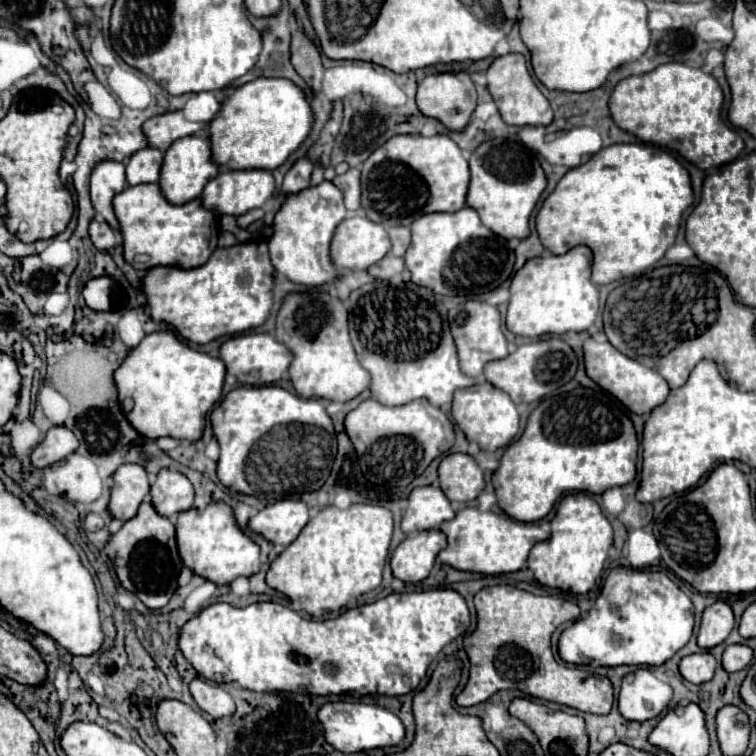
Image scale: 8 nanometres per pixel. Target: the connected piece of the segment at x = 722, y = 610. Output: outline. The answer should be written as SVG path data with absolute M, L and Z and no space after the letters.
M717 600L715 604L707 606L703 612L703 620L701 620L699 636L697 636L699 648L709 650L709 648L725 642L725 638L731 634L733 626L735 626L735 618L733 618L733 610L727 602Z

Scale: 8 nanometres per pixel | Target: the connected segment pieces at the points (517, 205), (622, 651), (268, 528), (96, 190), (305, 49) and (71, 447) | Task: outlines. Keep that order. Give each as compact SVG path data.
M495 138L483 142L469 158L469 194L467 206L481 214L481 222L501 238L527 238L529 216L547 186L547 178L535 154L521 142Z
M621 566L609 572L589 614L561 634L559 656L589 666L659 666L689 642L693 626L693 602L665 572Z
M279 500L265 506L253 518L249 518L247 528L253 534L263 536L271 544L291 544L309 520L309 508L301 500Z
M97 162L93 166L93 174L89 178L89 190L91 190L91 202L95 212L103 220L109 222L113 230L119 230L119 222L113 212L113 196L125 190L125 164L123 162Z
M297 30L293 34L291 64L297 70L297 74L307 82L309 90L313 94L319 94L319 90L321 90L321 78L323 78L321 56L319 56L317 46L307 36L303 36L301 30Z
M53 426L45 434L45 440L35 446L35 450L31 454L33 456L31 462L33 462L35 468L47 468L47 466L63 460L71 452L75 452L77 446L79 446L79 442L69 428Z

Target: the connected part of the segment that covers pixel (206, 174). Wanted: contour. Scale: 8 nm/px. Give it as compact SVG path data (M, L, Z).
M187 136L173 142L165 152L165 162L161 166L161 190L169 202L189 202L189 198L199 198L203 186L217 176L217 166L211 162L211 146L207 136Z

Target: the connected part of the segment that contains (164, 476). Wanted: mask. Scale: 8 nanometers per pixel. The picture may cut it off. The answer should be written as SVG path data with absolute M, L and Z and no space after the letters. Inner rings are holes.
M163 468L151 486L151 502L157 514L175 518L193 506L193 484L181 474Z

